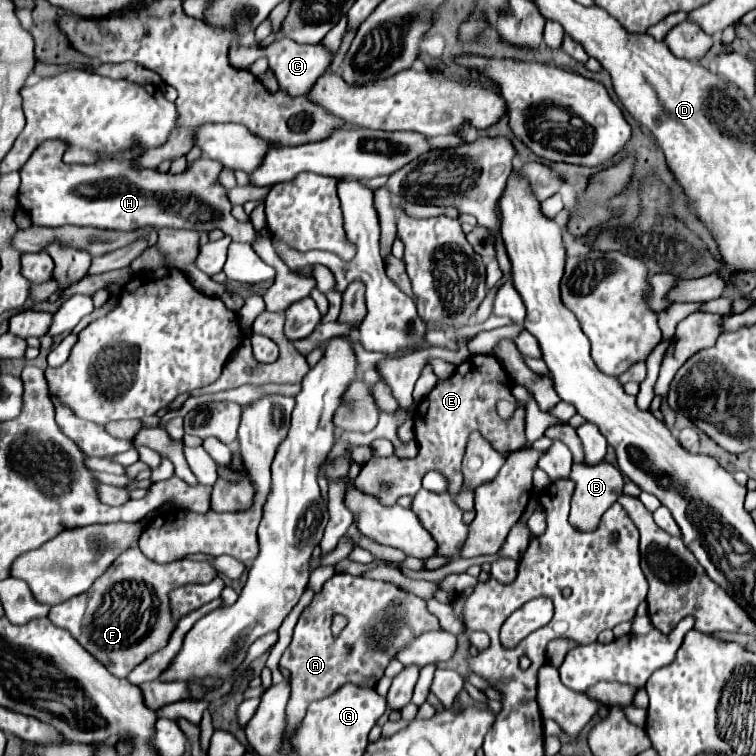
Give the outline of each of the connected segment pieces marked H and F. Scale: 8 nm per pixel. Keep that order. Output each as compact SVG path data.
M44 141L36 153L26 161L20 169L22 185L20 185L20 207L32 217L34 225L42 227L60 227L60 225L82 225L82 227L98 227L98 229L118 229L132 231L144 225L152 227L172 227L172 229L194 229L194 231L212 231L222 229L232 241L254 245L256 231L252 223L240 223L232 217L228 191L220 185L218 175L224 169L220 161L212 161L208 157L200 157L192 161L182 173L174 175L170 171L160 173L158 169L142 169L136 165L140 153L136 157L116 157L116 161L96 161L96 165L66 165L62 161L64 141Z
M130 547L90 587L90 591L86 593L88 603L86 603L86 595L78 595L68 603L52 607L48 617L58 627L64 629L80 629L80 621L82 621L82 633L78 637L78 643L84 649L88 649L88 653L92 653L102 665L106 665L110 673L118 677L126 677L136 665L140 665L150 655L162 651L168 645L168 639L178 625L176 621L172 621L168 593L184 585L210 583L216 575L218 575L216 569L208 563L182 559L176 563L158 565L148 557L144 557L138 547Z

